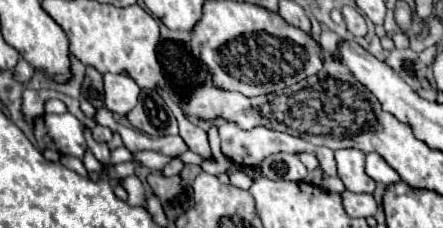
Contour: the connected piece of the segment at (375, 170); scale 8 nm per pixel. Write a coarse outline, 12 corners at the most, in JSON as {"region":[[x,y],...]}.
{"region":[[375,152],[367,154],[365,172],[385,186],[401,178]]}

